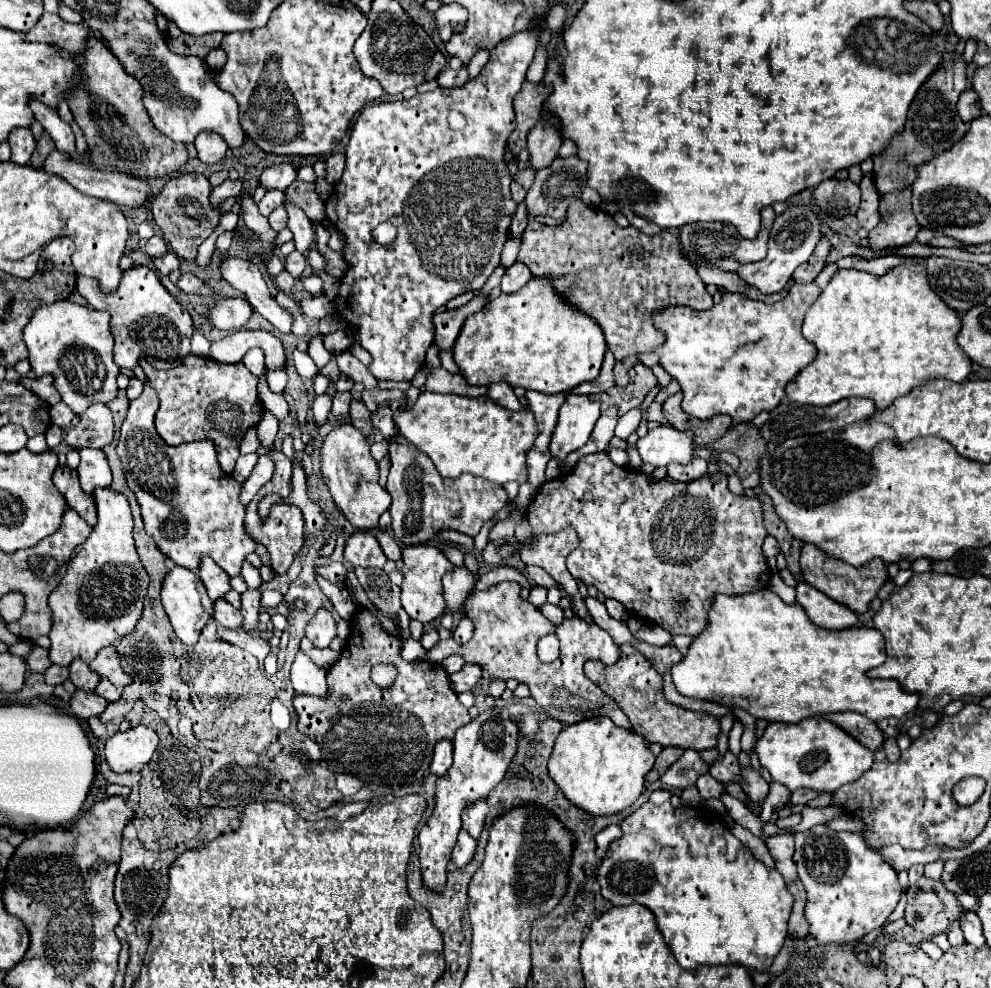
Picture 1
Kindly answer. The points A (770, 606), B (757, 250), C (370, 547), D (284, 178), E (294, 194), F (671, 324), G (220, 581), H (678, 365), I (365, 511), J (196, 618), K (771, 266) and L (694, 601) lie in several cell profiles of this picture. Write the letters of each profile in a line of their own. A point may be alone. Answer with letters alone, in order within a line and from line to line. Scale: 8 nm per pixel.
A
B
C
D
E
F H
G
I
J
K
L

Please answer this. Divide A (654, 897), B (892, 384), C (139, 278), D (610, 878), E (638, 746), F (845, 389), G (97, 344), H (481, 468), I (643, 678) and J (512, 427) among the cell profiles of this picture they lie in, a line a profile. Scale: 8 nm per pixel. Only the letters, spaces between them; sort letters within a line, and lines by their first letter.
A D
B F
C
E
G
H J
I

